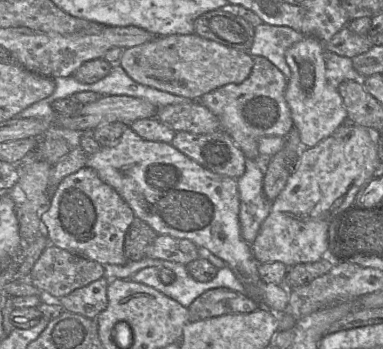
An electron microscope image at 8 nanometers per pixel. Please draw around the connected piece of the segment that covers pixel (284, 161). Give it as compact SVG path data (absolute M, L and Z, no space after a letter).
M285 146L263 163L263 191L266 198L273 202L284 189L288 178L295 171L300 152L286 150Z

